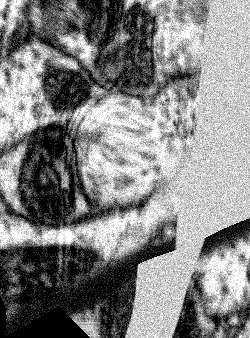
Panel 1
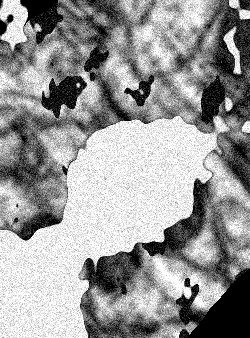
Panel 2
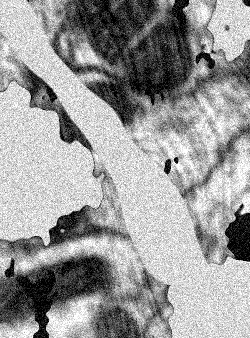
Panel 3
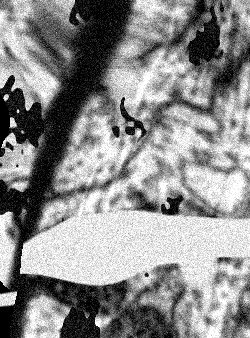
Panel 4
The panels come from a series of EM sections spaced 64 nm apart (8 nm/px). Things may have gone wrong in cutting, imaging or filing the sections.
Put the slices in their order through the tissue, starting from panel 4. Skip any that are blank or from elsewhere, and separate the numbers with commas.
4, 3, 1, 2

